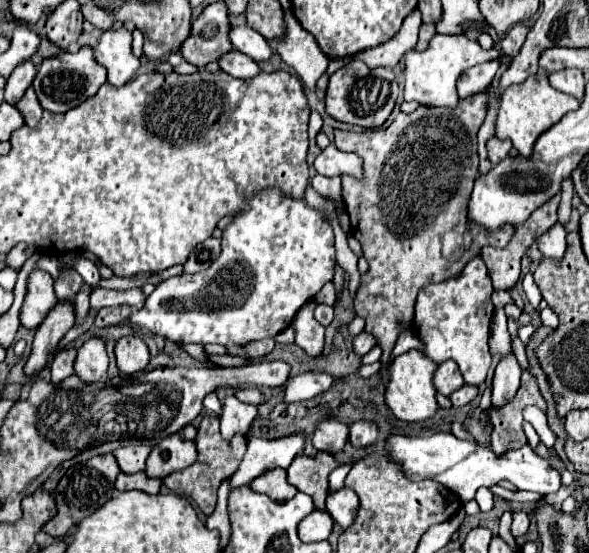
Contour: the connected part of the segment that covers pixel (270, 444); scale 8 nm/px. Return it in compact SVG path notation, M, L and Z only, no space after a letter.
M297 431L293 435L285 435L279 439L261 439L261 437L247 437L247 453L231 477L231 489L251 483L257 475L273 469L291 465L291 461L299 455L305 447L305 433Z

